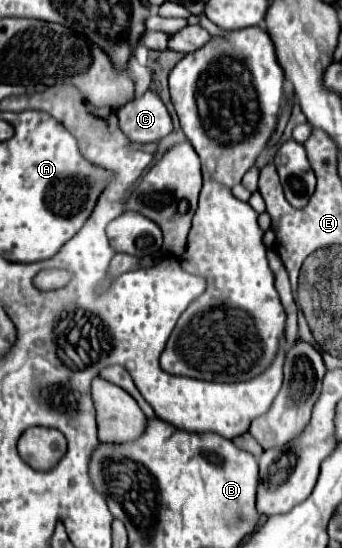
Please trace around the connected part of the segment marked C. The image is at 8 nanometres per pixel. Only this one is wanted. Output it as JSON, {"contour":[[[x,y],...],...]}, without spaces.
{"contour":[[[151,90],[119,108],[117,118],[121,132],[133,142],[159,142],[173,132],[173,122],[165,104]]]}

